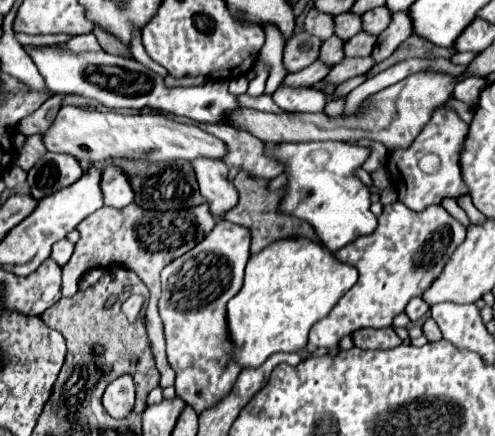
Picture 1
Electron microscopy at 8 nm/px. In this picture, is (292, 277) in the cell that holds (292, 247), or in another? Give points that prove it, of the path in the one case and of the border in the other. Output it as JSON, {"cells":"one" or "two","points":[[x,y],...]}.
{"cells":"one","points":[[294,258],[297,266]]}

